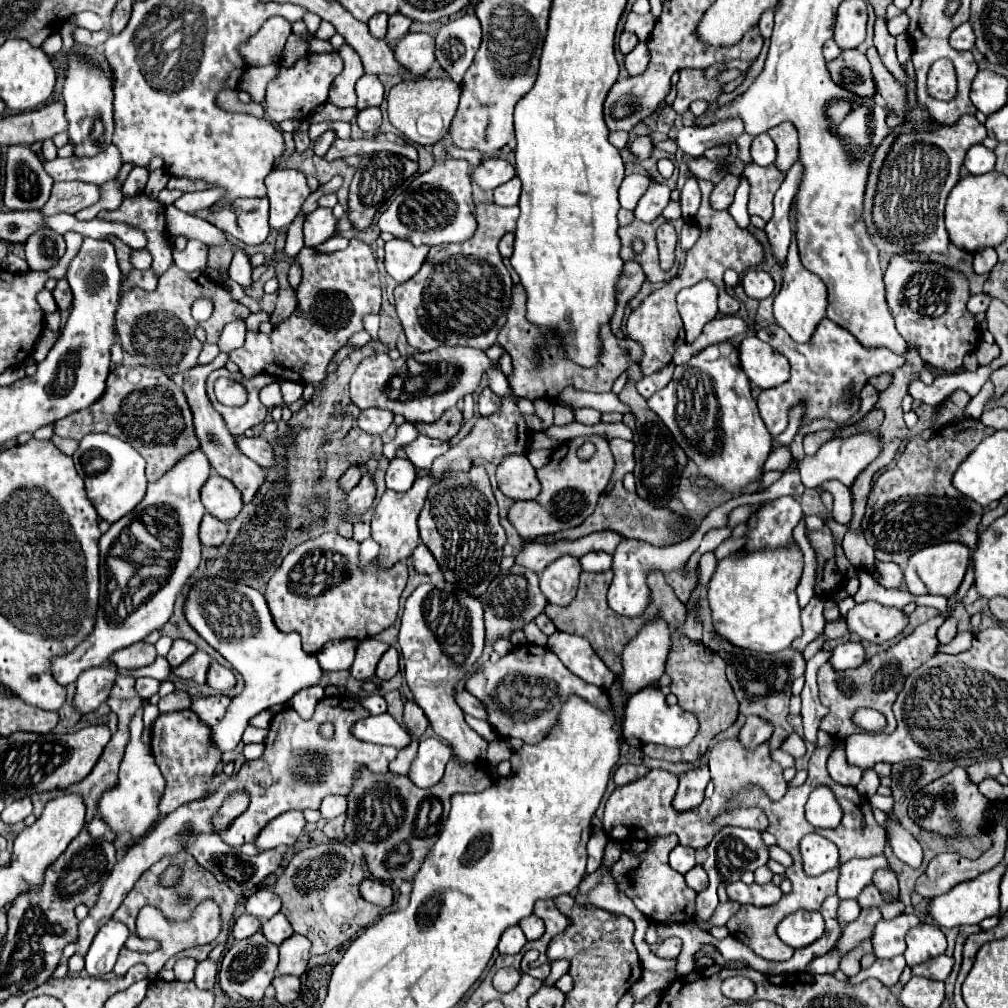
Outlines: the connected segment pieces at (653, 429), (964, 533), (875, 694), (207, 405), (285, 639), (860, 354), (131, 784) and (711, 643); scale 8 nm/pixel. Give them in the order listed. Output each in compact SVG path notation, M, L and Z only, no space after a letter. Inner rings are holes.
M628 365L626 375L628 375L628 381L626 381L626 385L624 385L624 389L622 389L622 393L618 397L632 407L632 413L636 417L636 433L638 433L638 443L636 443L636 449L634 449L634 459L636 459L636 467L634 467L636 493L642 499L646 499L648 503L652 503L654 507L664 507L670 501L670 497L674 497L674 493L678 491L680 473L686 467L686 453L674 441L672 433L660 421L660 417L656 417L656 413L646 409L646 401L638 397L640 393L636 393L634 385L636 385L638 377L642 377L640 369L636 369L636 365Z
M966 419L958 425L940 429L930 439L922 439L920 435L908 439L898 463L876 479L862 519L864 537L878 561L904 567L916 551L930 545L944 541L960 541L970 549L976 545L976 529L984 509L954 489L952 475L992 431L994 429L982 425L978 419Z
M948 605L948 609L942 611L940 615L918 625L912 635L908 635L900 643L892 645L888 651L876 653L872 659L866 659L864 665L860 665L856 669L836 671L836 669L832 669L830 663L824 663L818 669L818 687L820 687L820 701L822 701L822 705L828 707L828 713L822 717L820 729L830 733L834 739L846 739L846 737L856 733L856 725L852 721L854 711L860 709L860 707L868 707L868 709L880 711L886 717L886 727L882 731L892 733L892 729L896 729L892 705L894 705L900 689L904 687L906 677L936 653L936 649L938 649L936 631L948 619L950 607L952 605Z
M220 353L212 363L192 367L192 369L184 375L182 391L184 391L184 395L186 395L186 401L188 401L190 411L192 411L192 417L194 417L196 439L198 439L198 443L200 443L200 449L204 447L202 451L204 451L204 455L208 457L212 469L216 471L216 475L220 475L220 477L232 481L234 487L242 493L242 501L244 501L244 503L250 503L250 501L256 497L260 485L264 483L264 469L262 469L258 463L254 463L252 459L248 459L248 457L238 449L236 437L228 431L228 427L226 427L222 415L212 407L212 403L210 403L210 399L208 399L208 395L206 395L206 387L204 387L206 377L208 377L214 369L224 367L226 361L228 361L228 353Z
M202 577L186 595L184 617L192 629L196 629L196 633L246 681L244 691L230 701L222 721L210 729L212 745L222 753L232 751L240 743L242 733L254 715L258 715L262 709L288 703L294 693L316 685L322 677L316 655L302 651L298 633L280 633L276 629L264 595L250 585L222 577Z
M826 317L816 327L816 333L812 335L812 339L804 345L792 341L790 335L778 325L770 325L766 329L760 329L756 333L756 337L760 341L774 345L774 349L780 351L790 361L790 367L792 367L790 381L786 381L784 385L780 385L776 389L762 391L758 397L760 417L766 423L766 429L770 431L772 437L776 437L778 433L782 433L786 429L788 409L800 401L806 401L806 415L802 419L802 425L816 419L816 417L830 417L838 423L844 423L852 413L858 411L858 393L866 385L866 381L878 373L894 371L896 367L900 367L904 363L904 359L900 355L892 353L886 347L870 349L870 347L860 345L860 341L852 333L844 331L840 325L832 323ZM846 389L854 391L852 405L846 405L842 401L842 393Z
M142 703L142 707L136 711L136 715L130 721L130 743L126 745L126 753L124 753L124 759L120 763L120 779L118 779L118 785L110 791L110 801L100 801L100 805L98 805L98 811L100 811L102 819L112 827L112 831L116 835L120 835L120 833L132 833L134 837L142 837L144 833L150 831L150 827L154 825L154 821L158 819L158 813L160 813L158 811L158 801L160 801L160 793L164 791L164 777L162 777L158 765L156 765L154 757L152 757L150 747L140 741L142 727L144 727L142 725L142 709L144 709L144 703Z
M706 587L692 589L692 595L700 597L700 615L702 615L702 625L704 625L704 645L716 651L728 665L726 675L728 681L734 689L734 695L740 703L740 713L742 715L758 715L770 723L774 723L774 735L770 737L770 749L780 749L782 741L794 733L794 727L786 721L788 717L788 705L792 697L792 681L806 671L806 661L804 653L794 651L794 649L784 649L776 655L766 655L766 653L752 653L752 651L742 651L726 641L720 641L716 633L712 633L712 623L710 623L710 613L708 613L708 601L706 601Z

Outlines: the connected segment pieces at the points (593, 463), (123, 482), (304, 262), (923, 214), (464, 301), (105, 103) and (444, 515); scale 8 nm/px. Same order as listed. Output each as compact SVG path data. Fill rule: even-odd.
M600 435L590 437L576 437L570 443L562 443L552 451L552 459L548 465L538 469L538 479L542 483L542 491L532 501L514 501L508 519L516 527L522 539L534 541L544 535L554 535L566 527L578 527L584 519L588 519L598 503L598 497L606 489L612 469L614 469L614 457L610 453L608 441ZM584 441L592 441L596 445L596 453L590 457L590 461L582 461L576 457L578 445Z
M92 433L80 441L80 445L72 457L76 463L78 475L84 479L86 495L94 503L98 515L104 521L108 521L108 523L118 521L144 499L146 483L148 483L146 475L144 475L146 463L142 459L142 455L130 443L126 443L118 437L112 437L108 433Z
M352 239L348 249L336 253L316 253L310 247L304 247L294 261L300 263L304 271L302 283L296 289L296 311L268 335L248 331L244 347L232 351L230 359L246 377L272 373L278 379L292 379L302 385L310 383L318 389L326 381L326 367L334 353L344 347L354 333L364 329L362 317L380 313L380 271L372 249L360 239Z
M964 115L952 127L936 123L930 125L934 127L934 133L908 133L896 139L880 175L874 201L874 221L882 235L900 247L914 247L920 253L944 253L950 245L944 227L946 197L960 179L966 151L986 139L986 127L972 115Z
M478 203L474 217L478 229L468 241L432 247L416 277L394 289L396 315L404 327L408 343L418 351L432 351L440 345L470 345L486 351L496 343L496 335L506 321L512 281L498 253L498 241L502 235L516 229L518 207ZM450 301L454 301L456 307L444 309L442 303ZM466 305L472 305L474 309L468 309ZM480 305L488 309L482 309Z
M72 51L68 55L68 69L64 81L64 103L66 103L66 117L68 117L68 133L76 145L76 155L92 157L104 149L104 145L112 143L114 133L114 119L112 119L112 79L104 73L98 61L90 55L80 55Z
M472 467L466 473L450 473L444 471L442 479L434 483L426 495L424 507L418 517L418 529L420 529L420 541L430 549L434 559L438 561L444 581L454 583L456 587L464 589L472 597L482 597L486 593L486 587L490 581L500 573L500 561L502 561L502 547L506 545L506 533L500 525L498 505L494 499L494 493L490 489L490 479L484 471L484 467Z

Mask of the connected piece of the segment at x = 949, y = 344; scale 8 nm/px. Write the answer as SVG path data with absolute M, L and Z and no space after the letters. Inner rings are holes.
M896 255L884 273L884 283L888 309L900 335L908 343L914 343L920 357L930 365L944 371L960 369L962 359L980 343L978 323L966 309L966 301L970 297L966 275L940 263L912 261L904 255Z

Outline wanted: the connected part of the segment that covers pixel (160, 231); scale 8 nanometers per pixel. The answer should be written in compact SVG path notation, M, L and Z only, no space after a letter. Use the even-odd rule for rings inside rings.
M138 193L134 197L124 197L122 205L114 211L100 211L100 219L108 221L124 221L132 227L144 229L148 237L148 251L152 253L152 269L156 269L158 275L162 275L172 265L172 253L166 245L166 219L164 219L164 205L156 199L150 199L144 193Z

